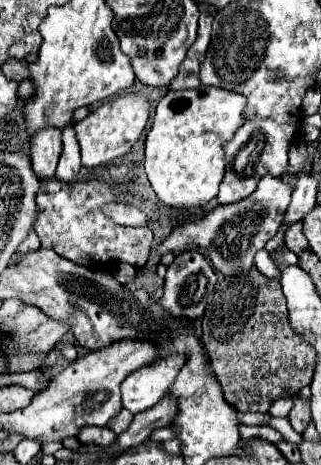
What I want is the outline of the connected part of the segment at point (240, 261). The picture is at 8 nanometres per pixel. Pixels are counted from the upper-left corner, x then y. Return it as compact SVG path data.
M267 175L265 179L261 179L257 191L253 195L249 195L249 199L243 199L241 203L233 203L233 205L217 205L203 219L177 227L161 243L159 255L185 251L187 245L195 243L209 251L211 265L217 271L221 271L223 275L233 275L241 269L253 267L255 253L259 249L263 249L271 237L275 237L279 223L281 223L281 215L285 213L285 207L289 205L291 191L293 191L293 187L285 179L273 179Z

